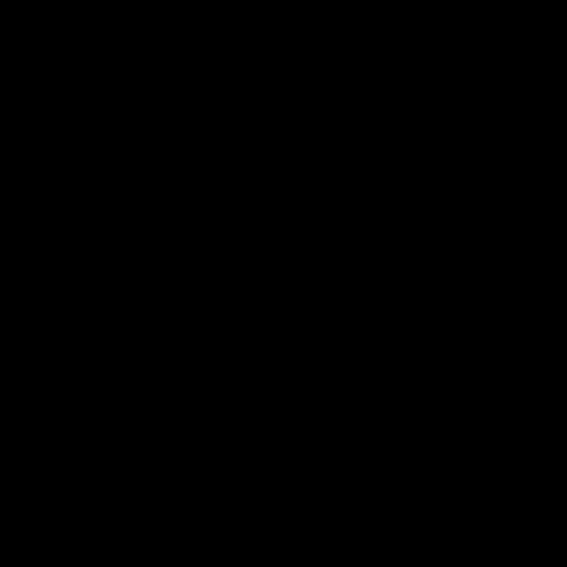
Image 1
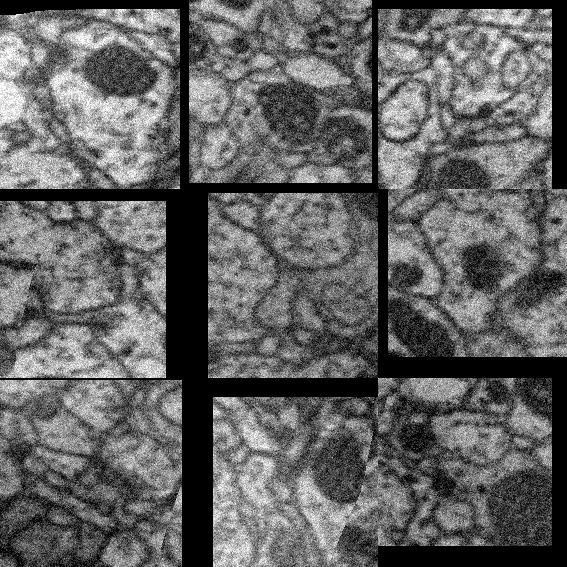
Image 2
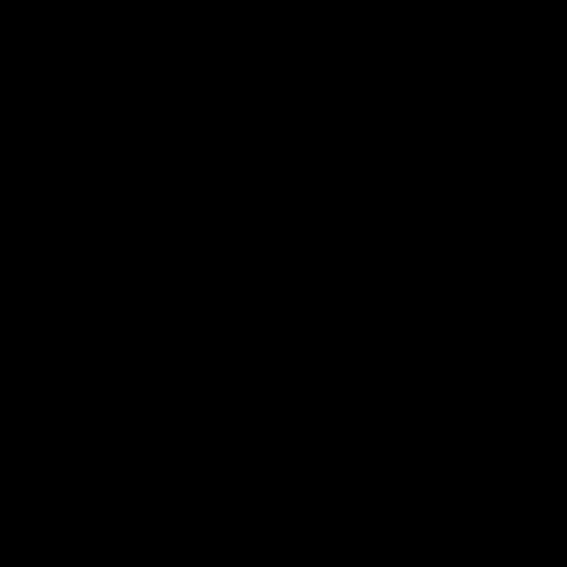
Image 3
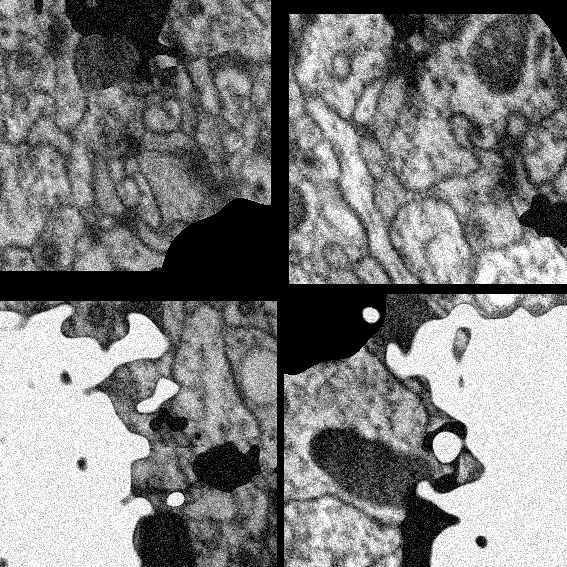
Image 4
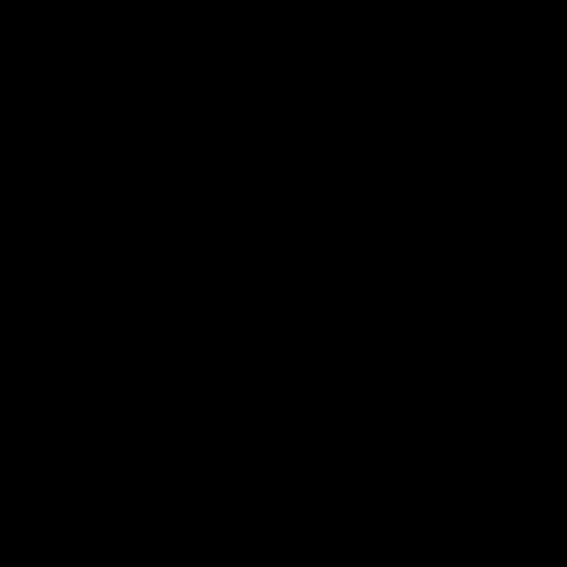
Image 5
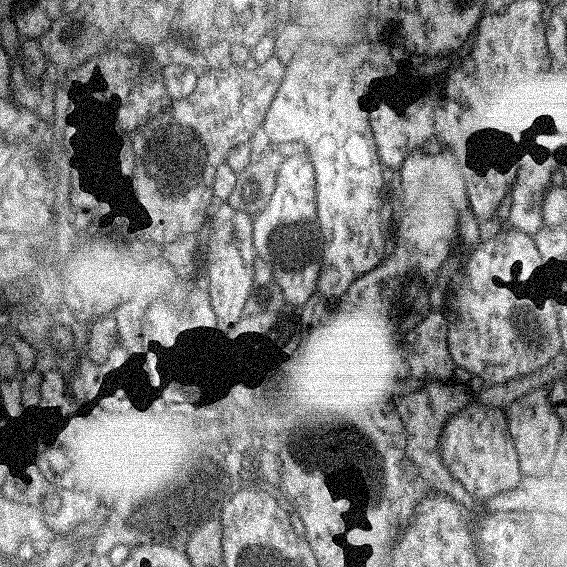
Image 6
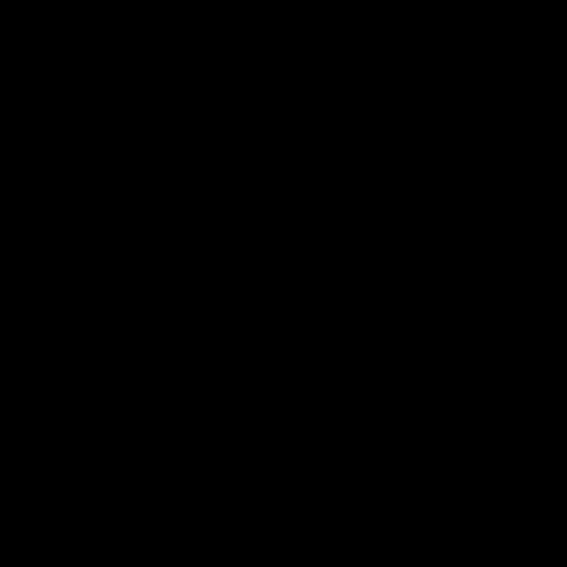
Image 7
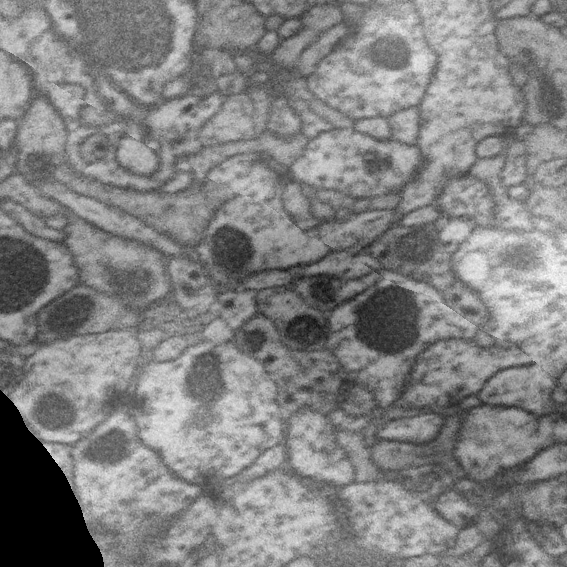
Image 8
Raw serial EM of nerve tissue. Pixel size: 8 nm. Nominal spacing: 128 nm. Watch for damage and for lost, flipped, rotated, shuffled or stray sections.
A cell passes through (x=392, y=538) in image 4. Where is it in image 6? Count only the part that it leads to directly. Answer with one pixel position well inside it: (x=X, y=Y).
(x=424, y=414)

